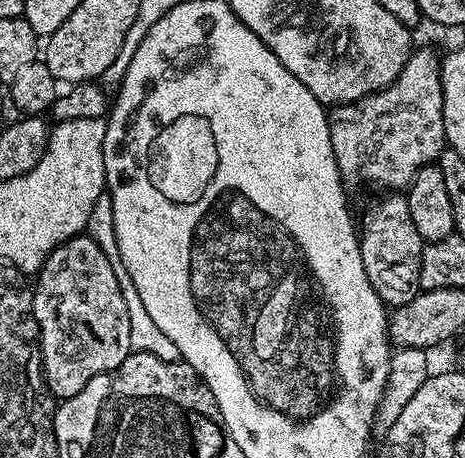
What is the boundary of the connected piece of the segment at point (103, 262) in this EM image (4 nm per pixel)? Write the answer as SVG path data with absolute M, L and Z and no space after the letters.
M83 233L74 235L68 241L64 241L51 254L53 258L50 259L49 267L46 267L46 274L42 277L42 284L34 283L32 288L34 291L34 312L36 313L36 321L42 338L40 348L41 368L47 378L48 391L56 393L56 397L61 401L76 397L76 393L80 393L80 389L84 389L84 385L88 385L88 381L92 381L92 377L96 377L100 373L108 373L112 369L119 367L132 354L132 348L130 345L128 305L124 305L124 293L120 293L120 285L116 281L116 273L112 273L112 265L108 265L108 259L103 258L104 249L100 249L100 245L96 241L92 241L90 235Z

